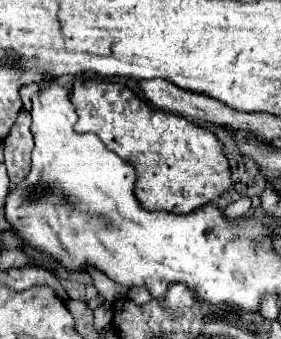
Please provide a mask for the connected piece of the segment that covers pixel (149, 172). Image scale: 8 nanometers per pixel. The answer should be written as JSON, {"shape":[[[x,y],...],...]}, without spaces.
{"shape":[[[76,80],[70,98],[78,110],[78,122],[74,130],[94,132],[96,136],[100,136],[106,148],[110,148],[114,154],[118,154],[122,160],[134,166],[136,176],[138,176],[134,184],[134,194],[142,208],[150,212],[164,210],[172,214],[190,214],[198,210],[202,204],[212,202],[218,196],[222,196],[226,188],[232,184],[228,158],[224,156],[222,144],[212,132],[192,124],[190,120],[178,114],[170,114],[170,112],[164,112],[164,110],[158,110],[146,104],[128,86],[114,84],[108,80]]]}

